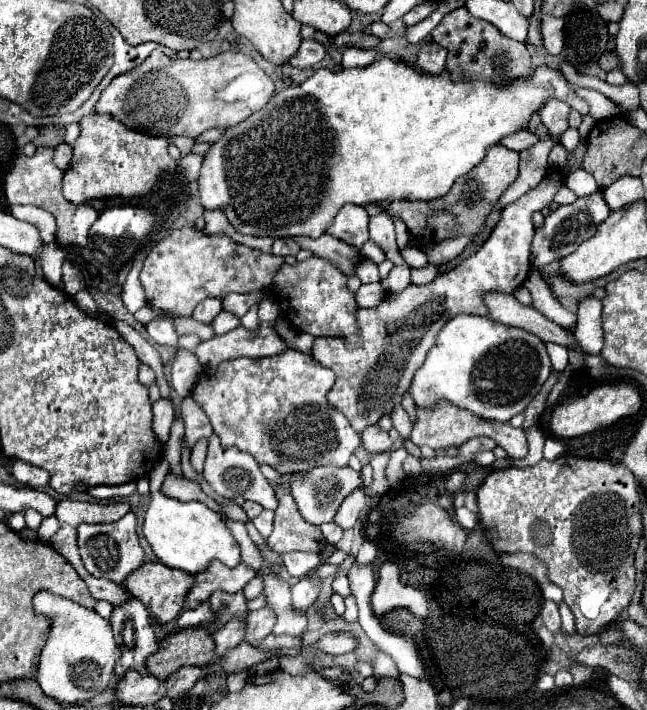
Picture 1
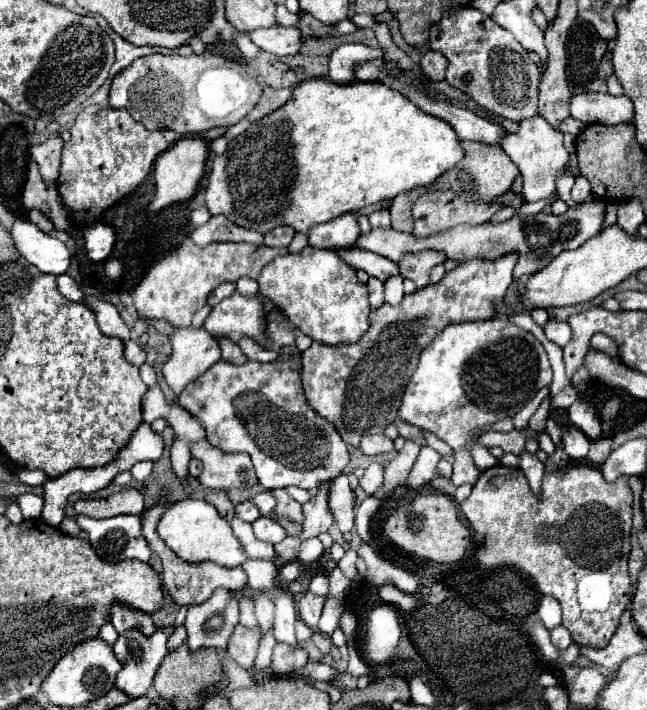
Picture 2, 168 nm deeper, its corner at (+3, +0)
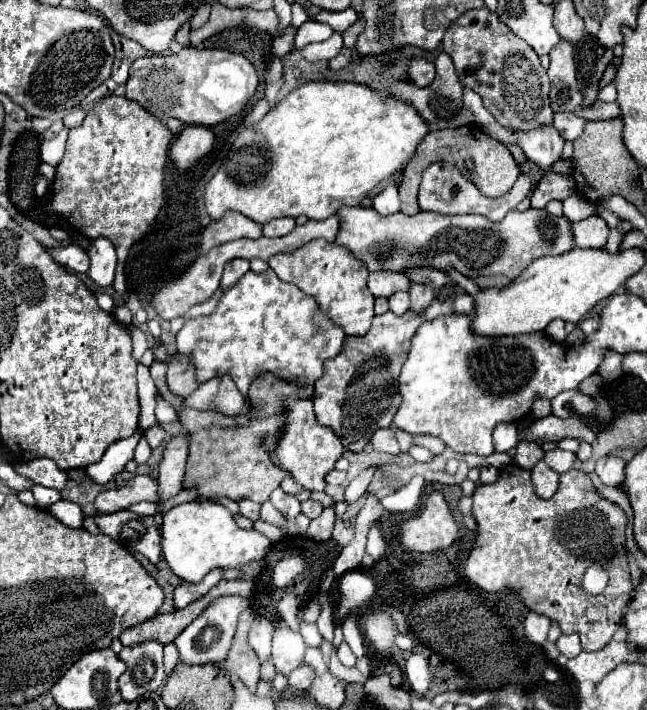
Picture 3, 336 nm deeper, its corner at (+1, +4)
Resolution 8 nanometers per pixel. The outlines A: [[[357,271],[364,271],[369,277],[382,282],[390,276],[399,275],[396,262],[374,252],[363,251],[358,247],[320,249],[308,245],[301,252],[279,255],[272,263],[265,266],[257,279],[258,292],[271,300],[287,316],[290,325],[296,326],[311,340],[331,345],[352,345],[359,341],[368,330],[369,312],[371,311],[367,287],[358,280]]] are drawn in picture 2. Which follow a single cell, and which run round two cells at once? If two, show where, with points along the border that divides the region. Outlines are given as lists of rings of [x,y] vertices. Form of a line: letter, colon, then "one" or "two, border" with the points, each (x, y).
A: two, border (332, 250), (345, 261), (357, 270)

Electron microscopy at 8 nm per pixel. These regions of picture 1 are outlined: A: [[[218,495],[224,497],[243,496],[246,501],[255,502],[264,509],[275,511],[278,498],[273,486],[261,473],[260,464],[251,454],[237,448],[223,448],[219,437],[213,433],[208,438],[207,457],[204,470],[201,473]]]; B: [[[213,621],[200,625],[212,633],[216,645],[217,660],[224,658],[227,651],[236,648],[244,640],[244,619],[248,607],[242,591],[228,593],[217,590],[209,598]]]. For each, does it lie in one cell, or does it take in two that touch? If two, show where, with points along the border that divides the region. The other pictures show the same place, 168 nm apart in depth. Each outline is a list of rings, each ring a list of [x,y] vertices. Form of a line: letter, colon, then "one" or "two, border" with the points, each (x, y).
A: one
B: two, border (243, 619), (232, 618), (212, 633)

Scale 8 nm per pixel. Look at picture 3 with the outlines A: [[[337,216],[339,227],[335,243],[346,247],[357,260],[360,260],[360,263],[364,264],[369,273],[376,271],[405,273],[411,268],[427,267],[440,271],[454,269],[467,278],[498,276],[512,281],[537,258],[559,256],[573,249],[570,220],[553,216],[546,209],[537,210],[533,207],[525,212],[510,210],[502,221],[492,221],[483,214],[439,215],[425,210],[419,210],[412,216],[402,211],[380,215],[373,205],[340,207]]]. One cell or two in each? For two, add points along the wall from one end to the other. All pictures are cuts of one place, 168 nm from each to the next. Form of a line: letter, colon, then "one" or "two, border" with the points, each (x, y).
A: one

